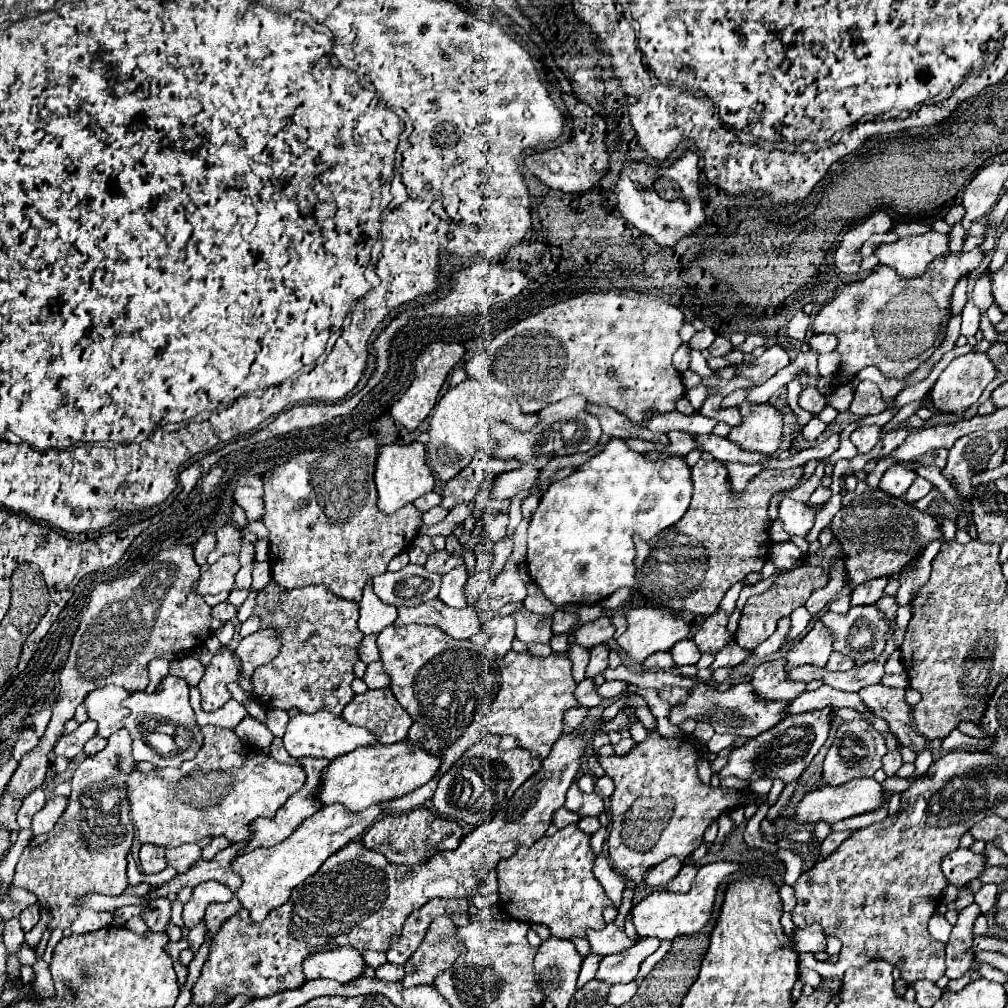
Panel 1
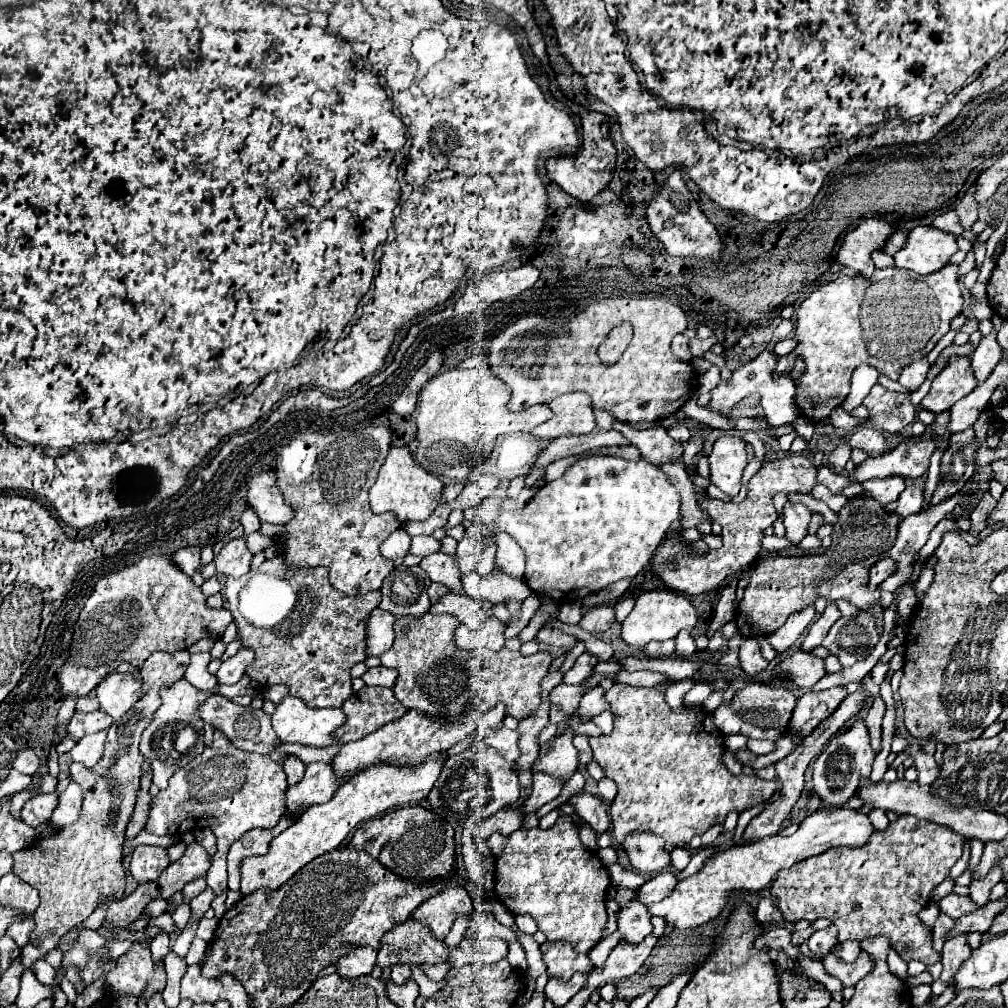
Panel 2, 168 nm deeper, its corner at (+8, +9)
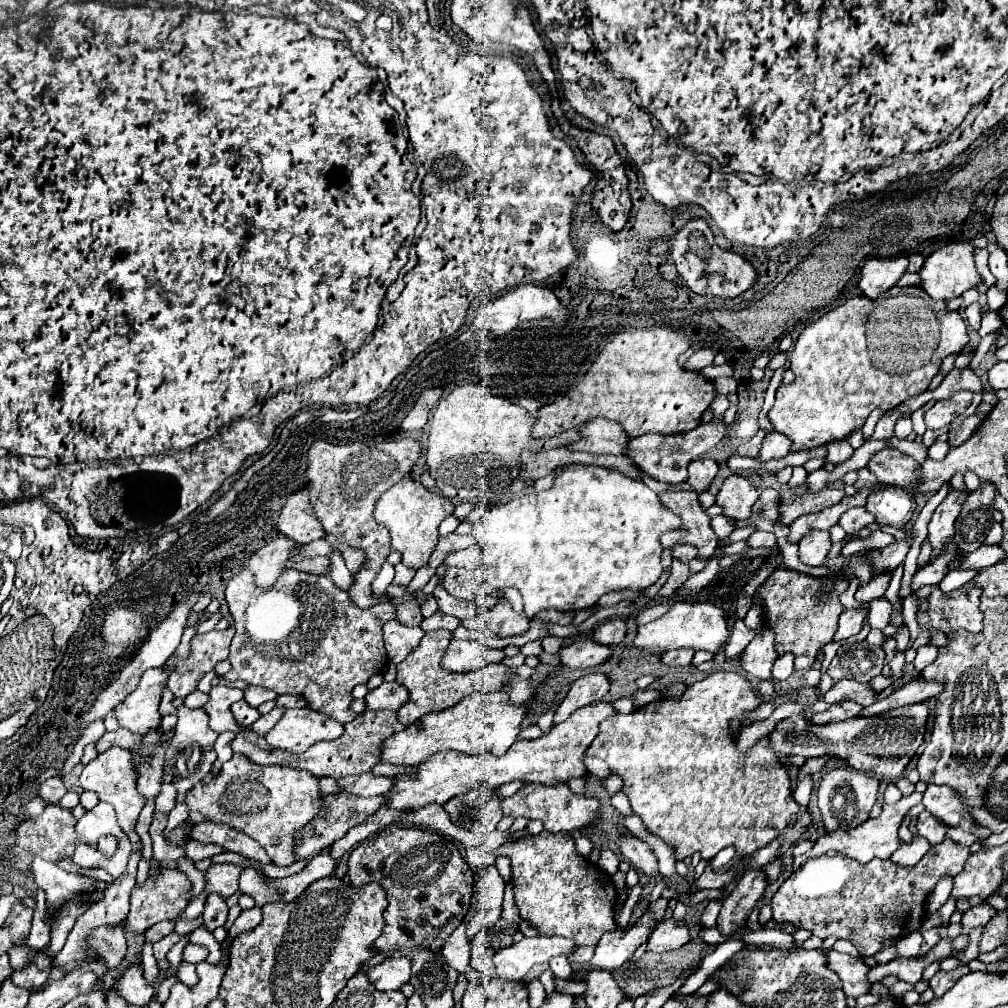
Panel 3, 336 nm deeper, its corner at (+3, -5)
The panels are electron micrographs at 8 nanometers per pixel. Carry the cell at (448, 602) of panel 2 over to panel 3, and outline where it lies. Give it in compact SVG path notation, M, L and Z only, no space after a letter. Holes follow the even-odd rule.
M500 600L498 606L488 610L478 618L470 618L462 622L462 626L470 630L494 630L498 636L518 636L528 630L528 618L512 610L510 602Z

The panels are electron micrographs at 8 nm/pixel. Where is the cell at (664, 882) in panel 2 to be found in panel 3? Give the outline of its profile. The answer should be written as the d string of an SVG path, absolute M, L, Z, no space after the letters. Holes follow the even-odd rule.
M644 914L640 918L640 922L628 930L624 930L624 934L616 934L616 932L606 932L598 946L596 946L596 954L594 958L588 962L588 966L584 968L576 968L572 972L572 976L568 980L574 980L574 982L580 982L586 978L586 974L590 970L616 970L620 968L626 960L630 960L636 952L636 948L646 942L650 930L652 930L652 914Z

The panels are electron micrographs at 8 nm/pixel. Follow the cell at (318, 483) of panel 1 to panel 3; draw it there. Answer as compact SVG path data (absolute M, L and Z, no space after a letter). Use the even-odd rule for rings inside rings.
M404 438L398 442L354 442L346 446L334 446L328 442L316 442L310 452L322 452L322 458L314 456L308 468L308 492L316 512L316 518L322 522L324 530L334 534L338 540L348 542L350 546L358 546L364 550L368 564L354 574L354 586L348 594L354 598L356 606L370 608L384 600L376 600L372 596L370 584L374 576L380 572L386 556L390 554L390 534L384 526L380 526L372 518L372 502L382 496L388 488L398 484L402 478L410 476L416 460L420 458L420 442L412 438Z

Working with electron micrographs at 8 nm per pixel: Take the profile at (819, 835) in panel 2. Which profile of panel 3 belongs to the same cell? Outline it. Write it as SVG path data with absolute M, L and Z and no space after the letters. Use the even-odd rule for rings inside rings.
M915 791L909 796L904 796L904 798L900 799L900 802L896 802L896 804L892 804L892 806L886 804L884 810L882 810L882 814L880 814L878 818L870 818L870 820L866 820L864 824L860 824L858 828L854 828L854 830L838 830L838 834L828 834L828 832L826 832L824 836L818 838L818 842L814 844L814 848L812 848L810 852L806 852L804 856L796 856L796 858L794 858L794 868L802 866L808 858L820 856L820 854L828 852L828 850L836 850L836 852L840 852L842 856L848 856L848 858L852 858L852 860L856 860L856 862L860 862L860 864L866 864L866 862L870 862L872 858L888 860L888 858L892 856L892 852L898 850L898 846L902 844L902 840L900 840L900 836L898 836L898 828L900 828L904 816L908 814L910 808L921 802L922 794ZM888 838L898 838L898 840L888 840Z

